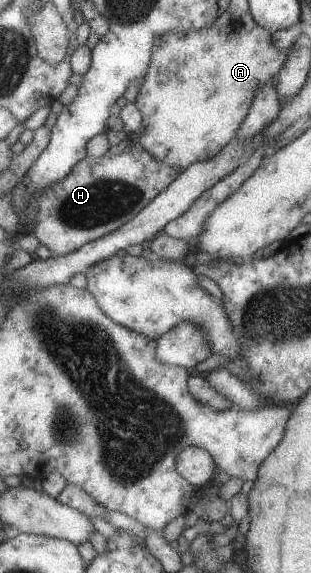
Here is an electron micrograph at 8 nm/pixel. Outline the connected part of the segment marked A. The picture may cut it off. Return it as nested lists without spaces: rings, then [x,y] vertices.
[[[236,22],[227,27],[210,26],[187,32],[166,31],[156,37],[150,51],[148,69],[138,84],[134,102],[141,115],[140,127],[135,135],[150,157],[179,171],[194,162],[214,157],[235,137],[248,113],[256,89],[280,71],[289,53],[289,50],[275,48],[271,32],[267,29],[255,24],[250,31],[246,31],[239,28]]]

